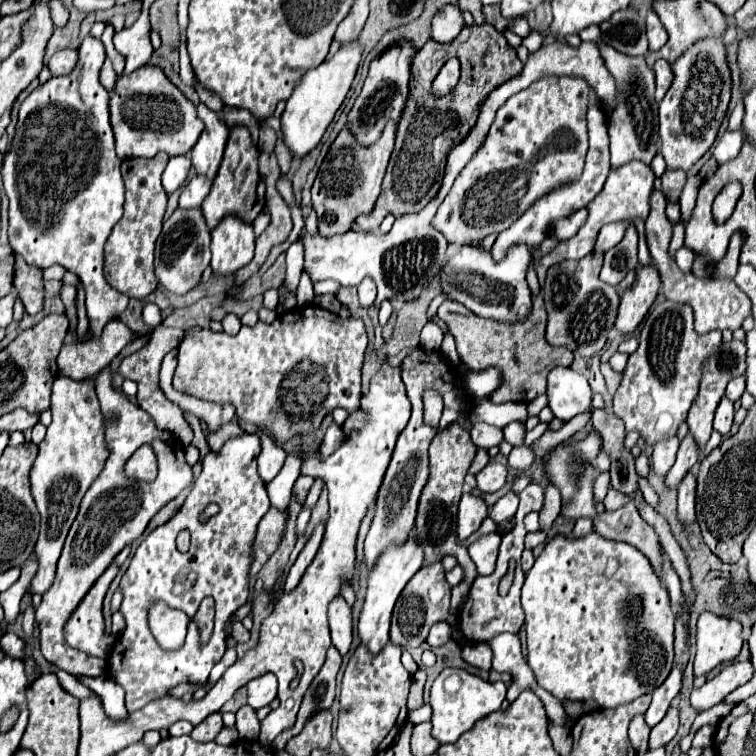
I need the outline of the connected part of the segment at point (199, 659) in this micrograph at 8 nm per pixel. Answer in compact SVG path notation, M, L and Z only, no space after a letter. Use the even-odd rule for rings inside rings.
M242 434L230 438L218 452L208 452L202 460L202 472L194 480L192 490L180 512L164 526L152 530L142 540L130 560L126 574L120 580L120 588L124 592L122 614L126 618L126 630L124 636L120 636L120 640L112 648L110 674L124 688L130 713L153 700L164 698L166 692L180 682L204 686L212 666L222 658L226 650L226 624L230 624L234 612L248 600L252 544L258 522L270 508L264 482L256 470L258 454L258 434ZM210 502L220 506L220 514L210 518L206 524L200 524L198 514ZM182 530L190 532L190 550L186 554L180 554L176 550L176 536ZM206 596L212 596L216 600L216 622L214 634L206 644L202 644L194 614L202 598ZM156 600L162 600L172 608L184 610L190 618L186 642L180 650L162 650L160 646L156 646L148 630L146 612Z

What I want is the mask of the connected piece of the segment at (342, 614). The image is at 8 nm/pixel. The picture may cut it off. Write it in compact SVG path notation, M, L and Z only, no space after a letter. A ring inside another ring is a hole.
M336 598L330 604L328 618L330 618L332 644L344 656L350 650L350 642L352 642L352 614L350 614L350 606L346 604L344 598Z

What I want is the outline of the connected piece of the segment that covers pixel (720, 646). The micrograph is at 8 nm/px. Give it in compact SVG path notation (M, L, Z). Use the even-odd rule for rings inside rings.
M702 612L696 624L696 656L694 674L708 674L722 662L734 660L742 650L742 626L736 620Z

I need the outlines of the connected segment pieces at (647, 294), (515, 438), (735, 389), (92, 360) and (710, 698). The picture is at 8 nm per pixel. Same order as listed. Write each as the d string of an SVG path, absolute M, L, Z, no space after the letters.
M638 266L636 268L636 280L634 284L624 290L618 318L616 318L616 328L622 334L632 334L650 306L654 304L660 288L660 274L654 266Z
M512 422L510 426L504 426L502 428L504 432L504 440L510 442L512 446L522 446L524 444L524 434L526 434L526 428L520 426L518 422Z
M738 376L738 378L734 378L734 380L728 384L728 388L726 388L726 398L732 400L732 402L736 402L736 400L742 396L742 392L744 392L744 378Z
M110 320L100 338L88 342L70 342L64 344L58 356L60 374L70 376L73 380L84 380L98 374L120 353L132 340L132 332L120 322Z
M750 660L728 664L712 680L706 680L704 686L692 690L692 696L690 696L692 706L698 712L702 712L706 708L712 708L714 704L722 702L732 690L736 690L738 686L746 684L752 678L752 672L754 672L754 668L752 668Z

